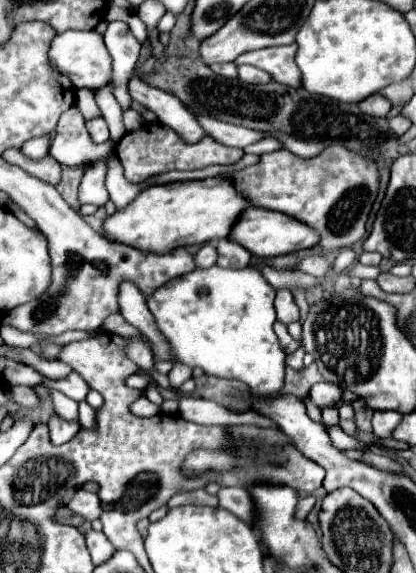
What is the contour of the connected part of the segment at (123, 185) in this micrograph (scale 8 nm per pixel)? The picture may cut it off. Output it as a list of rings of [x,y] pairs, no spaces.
[[[110,159],[110,179],[106,175],[106,189],[110,193],[110,199],[114,201],[116,209],[120,207],[126,207],[138,193],[140,193],[140,185],[134,185],[134,183],[128,183],[122,175],[122,169],[120,169],[120,161],[116,159]]]

